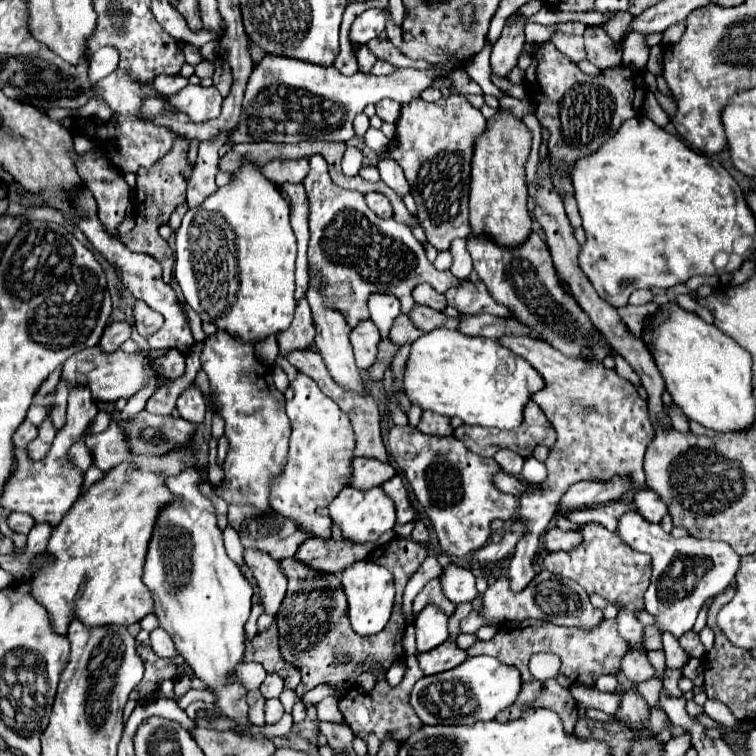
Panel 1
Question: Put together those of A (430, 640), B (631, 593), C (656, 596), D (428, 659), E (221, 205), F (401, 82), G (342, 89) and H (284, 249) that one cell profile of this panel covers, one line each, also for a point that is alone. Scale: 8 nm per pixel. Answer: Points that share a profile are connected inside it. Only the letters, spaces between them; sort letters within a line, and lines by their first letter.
A
B
C
D
E H
F G

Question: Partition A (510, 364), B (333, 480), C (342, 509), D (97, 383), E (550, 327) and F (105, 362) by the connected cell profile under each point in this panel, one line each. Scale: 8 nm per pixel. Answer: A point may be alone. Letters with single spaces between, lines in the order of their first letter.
A
B
C
D F
E

